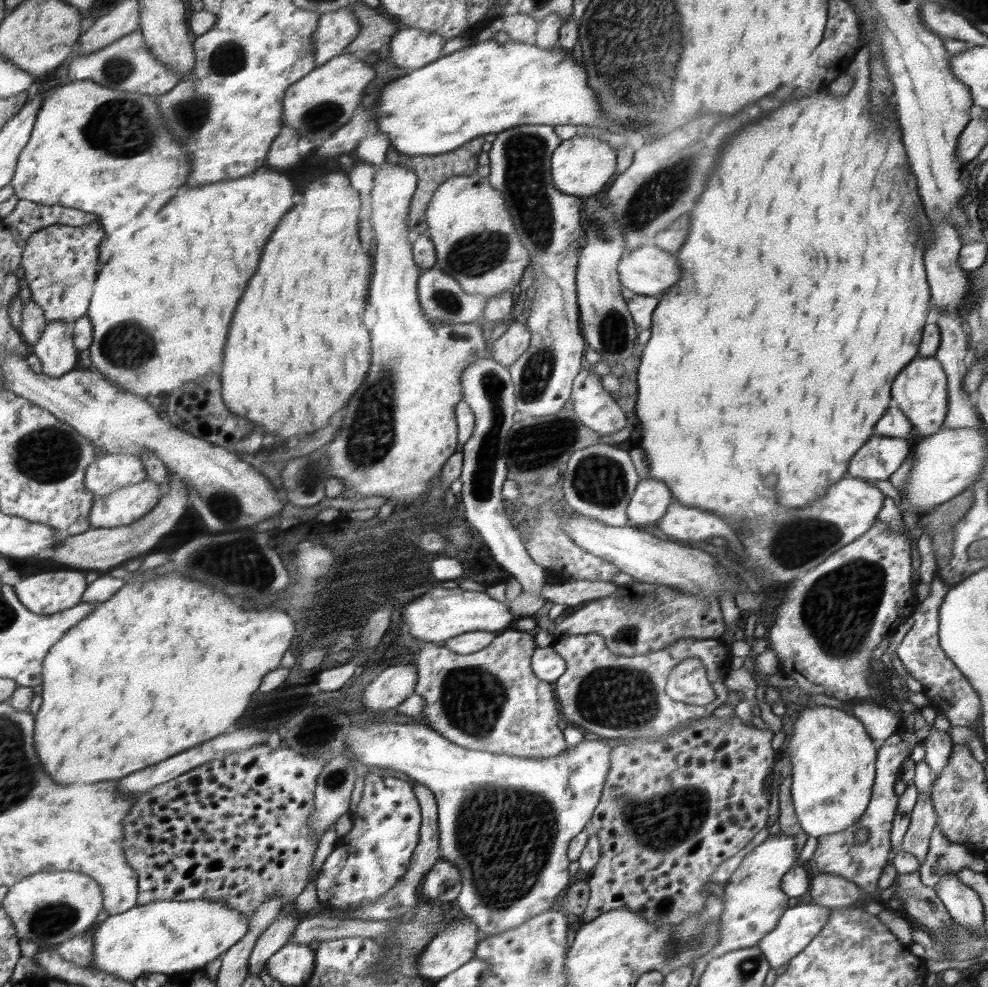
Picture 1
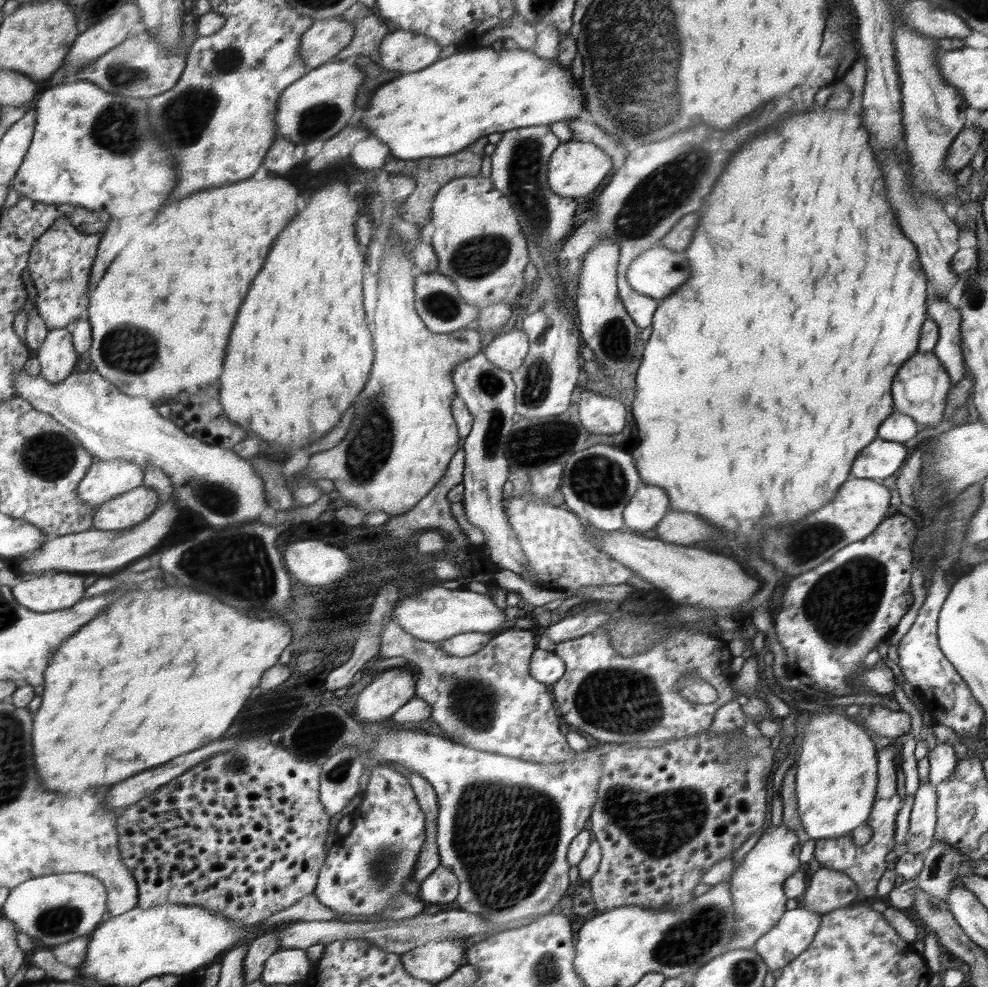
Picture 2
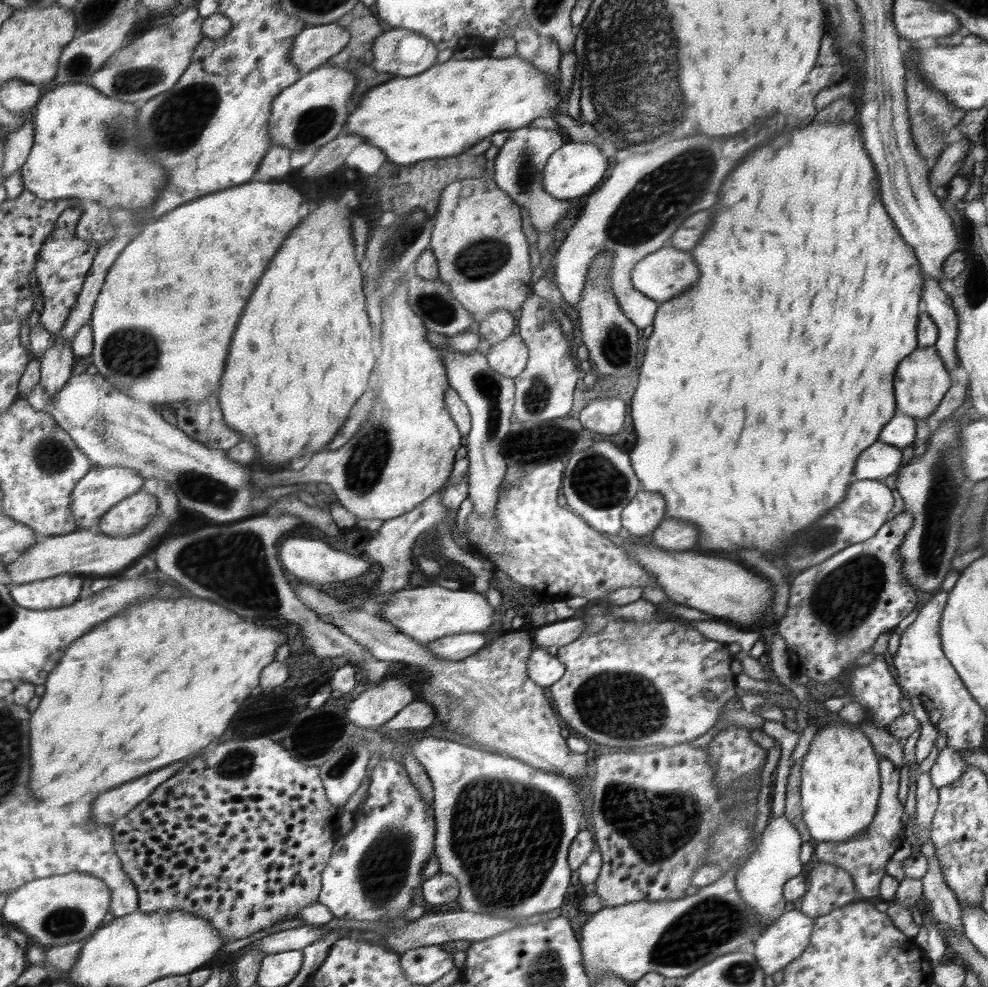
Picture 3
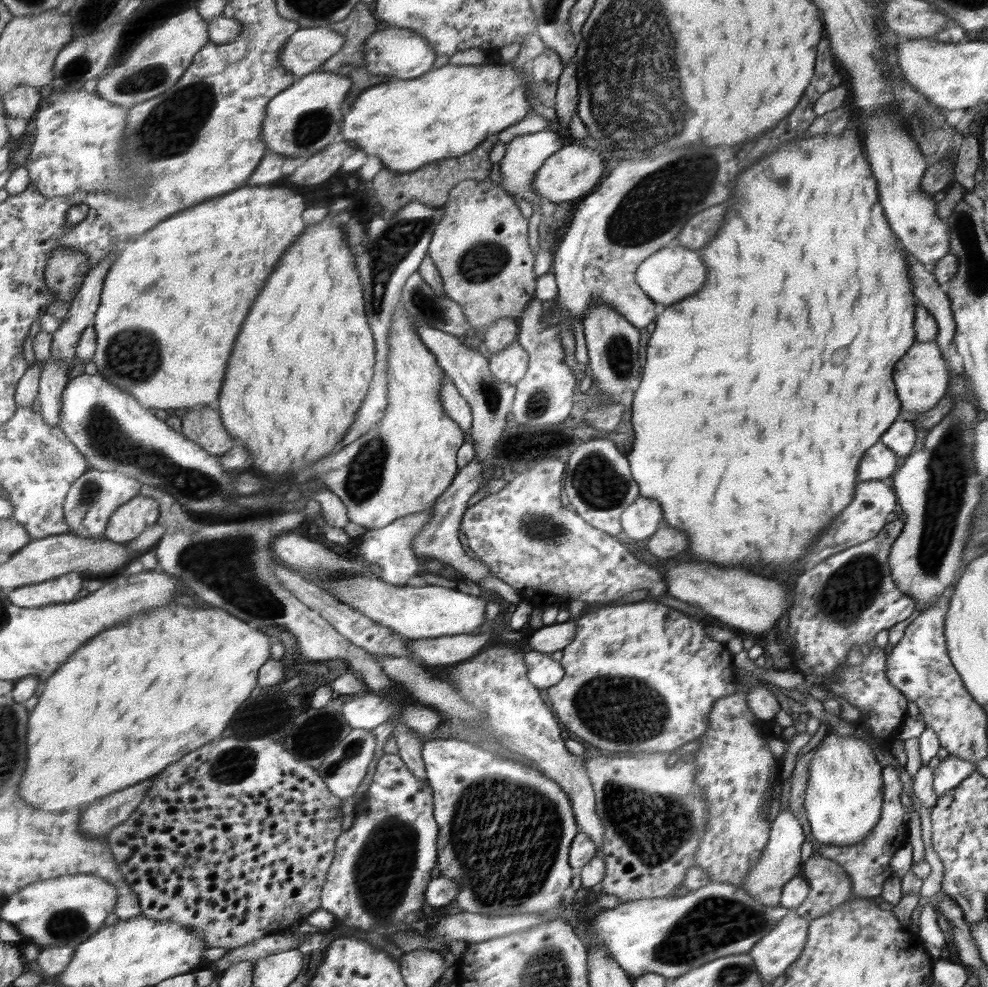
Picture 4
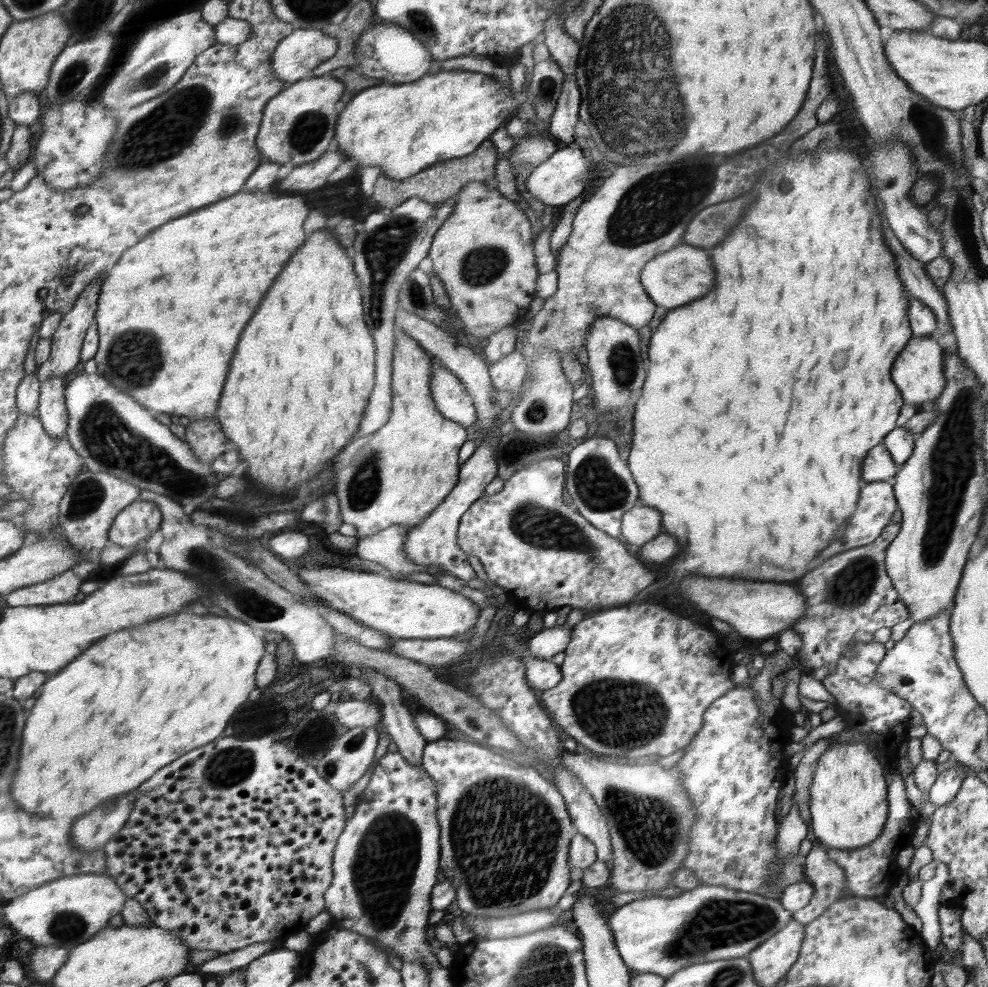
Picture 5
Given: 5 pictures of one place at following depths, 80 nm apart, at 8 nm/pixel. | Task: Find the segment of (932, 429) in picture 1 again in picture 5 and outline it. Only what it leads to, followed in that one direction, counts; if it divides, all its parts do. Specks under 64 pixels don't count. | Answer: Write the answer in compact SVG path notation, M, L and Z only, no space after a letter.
M913 336L900 354L894 360L892 378L894 384L900 390L903 401L912 406L925 409L931 405L935 398L943 391L946 379L943 371L943 349L932 336Z

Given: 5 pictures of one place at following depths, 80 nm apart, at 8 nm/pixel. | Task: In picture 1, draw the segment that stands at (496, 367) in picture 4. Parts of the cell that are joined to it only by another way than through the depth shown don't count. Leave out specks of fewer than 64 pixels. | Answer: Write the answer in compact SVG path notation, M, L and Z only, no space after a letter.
M517 321L509 326L489 348L489 356L505 367L512 366L530 346L531 330Z

